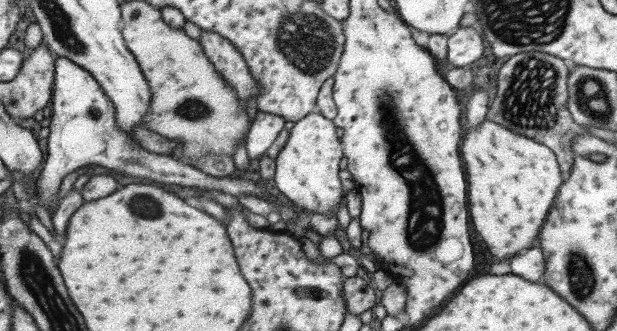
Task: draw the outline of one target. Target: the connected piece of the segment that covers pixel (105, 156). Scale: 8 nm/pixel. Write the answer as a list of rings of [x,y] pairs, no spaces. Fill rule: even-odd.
[[[59,56],[59,57],[57,57],[57,58],[56,58],[56,59],[54,59],[54,74],[53,74],[53,87],[52,87],[52,92],[51,92],[51,97],[50,97],[50,110],[52,110],[52,114],[51,114],[51,117],[50,117],[50,123],[49,123],[49,125],[48,125],[48,126],[47,126],[47,127],[48,127],[48,130],[49,130],[49,132],[48,132],[48,136],[47,136],[47,138],[46,138],[46,159],[45,159],[45,160],[44,160],[44,163],[43,163],[43,164],[42,164],[42,170],[40,170],[40,175],[39,175],[39,176],[38,176],[38,178],[36,178],[36,181],[35,181],[35,188],[34,188],[34,194],[35,194],[35,196],[36,196],[36,200],[37,200],[37,202],[38,202],[38,204],[42,204],[42,206],[44,206],[44,208],[46,208],[46,209],[48,209],[48,210],[49,210],[49,208],[52,208],[52,207],[53,207],[53,206],[54,206],[54,204],[56,204],[56,203],[58,203],[58,202],[59,202],[59,199],[58,199],[58,195],[57,195],[57,194],[58,194],[58,188],[60,188],[60,181],[61,181],[61,180],[62,180],[62,178],[64,178],[64,176],[66,176],[66,174],[70,174],[70,172],[72,172],[72,171],[74,171],[74,170],[76,170],[76,168],[78,168],[78,167],[80,167],[80,166],[88,166],[88,165],[90,165],[90,164],[98,164],[98,166],[102,166],[102,167],[104,167],[104,168],[106,168],[106,169],[108,169],[108,170],[113,170],[113,171],[114,171],[114,172],[118,172],[118,174],[121,174],[121,175],[124,175],[124,176],[132,176],[132,178],[137,178],[137,180],[138,180],[138,181],[140,181],[140,182],[148,182],[148,183],[150,183],[150,184],[157,184],[157,185],[158,185],[158,186],[162,186],[162,187],[164,187],[164,188],[170,188],[170,189],[171,189],[171,190],[177,190],[177,189],[179,189],[179,188],[181,188],[181,187],[185,187],[185,186],[186,186],[186,187],[187,187],[187,188],[188,188],[188,190],[193,190],[193,189],[194,189],[194,188],[205,188],[205,189],[206,189],[206,190],[207,190],[207,191],[208,191],[208,190],[209,190],[209,192],[210,192],[210,191],[212,191],[212,190],[215,190],[215,191],[220,191],[220,192],[226,192],[226,193],[228,193],[228,194],[231,194],[231,195],[232,195],[232,196],[235,196],[235,197],[237,197],[237,198],[238,198],[238,197],[239,197],[239,194],[244,194],[244,193],[246,193],[246,194],[247,194],[247,195],[254,195],[254,196],[257,196],[257,197],[258,197],[258,198],[261,198],[261,199],[264,199],[264,200],[267,200],[267,201],[268,201],[268,202],[271,202],[271,203],[274,203],[274,204],[275,204],[275,205],[278,205],[278,206],[283,206],[283,205],[281,205],[281,204],[276,204],[276,203],[275,203],[275,202],[274,202],[274,197],[272,197],[272,196],[271,196],[271,195],[270,195],[270,194],[269,194],[269,193],[268,193],[268,191],[266,191],[266,189],[264,189],[264,185],[262,185],[262,183],[261,183],[261,186],[257,186],[257,185],[256,185],[256,184],[255,184],[255,183],[252,183],[252,182],[250,182],[250,181],[246,181],[246,180],[244,180],[244,179],[241,179],[241,178],[240,178],[240,179],[239,179],[239,178],[237,178],[237,179],[235,179],[235,178],[234,178],[234,179],[233,179],[233,177],[231,177],[231,176],[230,176],[230,177],[228,177],[228,178],[225,178],[225,177],[212,177],[212,176],[211,176],[211,175],[208,175],[208,174],[205,174],[205,173],[204,173],[204,172],[202,172],[202,171],[200,171],[200,170],[199,170],[199,169],[196,169],[196,167],[193,167],[193,166],[192,166],[192,165],[187,165],[187,164],[184,164],[184,163],[182,163],[182,162],[180,162],[180,161],[177,161],[177,160],[175,160],[175,159],[172,159],[172,157],[171,157],[171,156],[170,156],[170,155],[163,155],[163,154],[158,154],[158,153],[152,153],[152,152],[148,152],[148,151],[146,151],[146,150],[144,150],[144,149],[142,149],[142,148],[141,148],[141,147],[140,147],[140,145],[138,145],[138,143],[136,143],[136,141],[134,141],[134,139],[132,139],[132,137],[130,137],[130,135],[128,135],[128,134],[125,134],[125,132],[123,132],[123,130],[119,130],[119,128],[118,128],[118,127],[117,127],[117,124],[116,124],[116,121],[115,121],[115,116],[114,116],[114,109],[113,109],[113,106],[112,106],[112,103],[111,103],[111,102],[110,102],[110,100],[108,100],[108,97],[107,97],[107,96],[106,96],[106,95],[105,95],[105,94],[104,94],[104,93],[103,93],[103,92],[102,92],[102,89],[101,89],[101,88],[100,88],[100,85],[99,85],[99,84],[98,84],[98,83],[97,83],[97,82],[96,82],[96,81],[95,81],[95,80],[94,80],[94,79],[93,79],[93,78],[92,78],[92,75],[91,75],[91,74],[90,74],[90,73],[89,73],[89,72],[88,72],[88,71],[87,71],[87,70],[84,70],[84,69],[83,69],[83,68],[80,68],[80,67],[78,67],[78,66],[77,66],[77,65],[76,65],[76,64],[73,64],[73,63],[72,63],[72,62],[70,62],[70,60],[68,60],[68,59],[67,59],[67,58],[62,58],[62,57],[61,57],[61,56]]]

